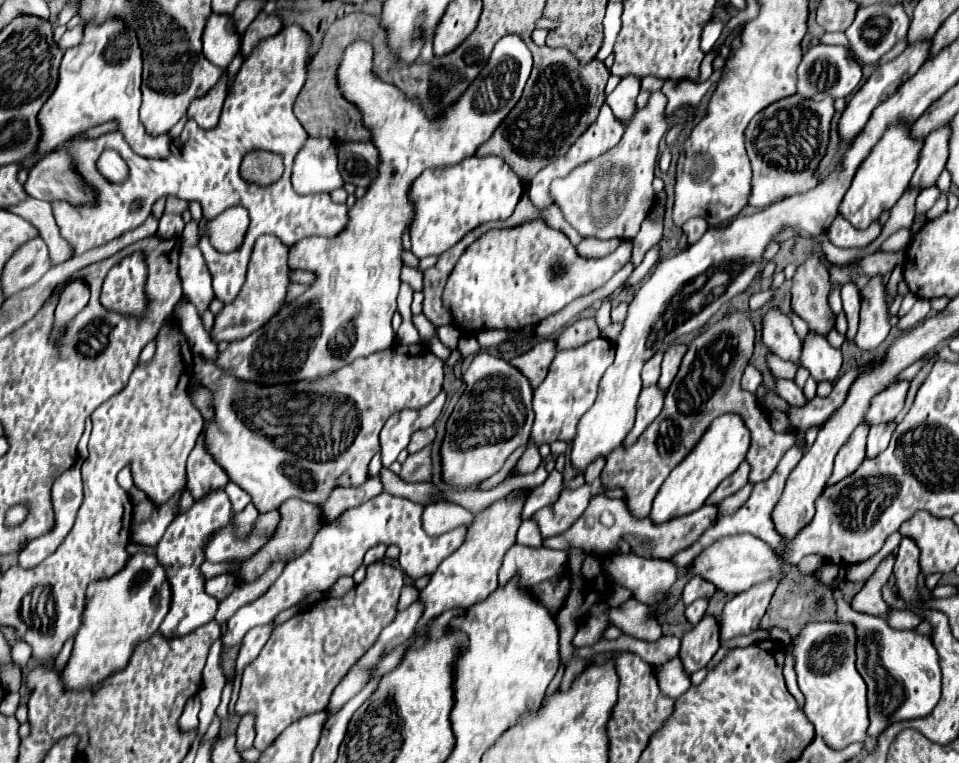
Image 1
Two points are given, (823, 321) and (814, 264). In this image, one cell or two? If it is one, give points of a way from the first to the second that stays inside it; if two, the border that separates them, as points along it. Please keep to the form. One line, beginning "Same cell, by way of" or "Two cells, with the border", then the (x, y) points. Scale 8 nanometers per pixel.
Same cell, by way of (819, 299), (812, 275)

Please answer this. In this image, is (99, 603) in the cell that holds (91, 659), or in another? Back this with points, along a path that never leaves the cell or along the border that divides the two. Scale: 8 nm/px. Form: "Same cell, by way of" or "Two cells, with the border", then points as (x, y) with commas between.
Same cell, by way of (91, 631)

